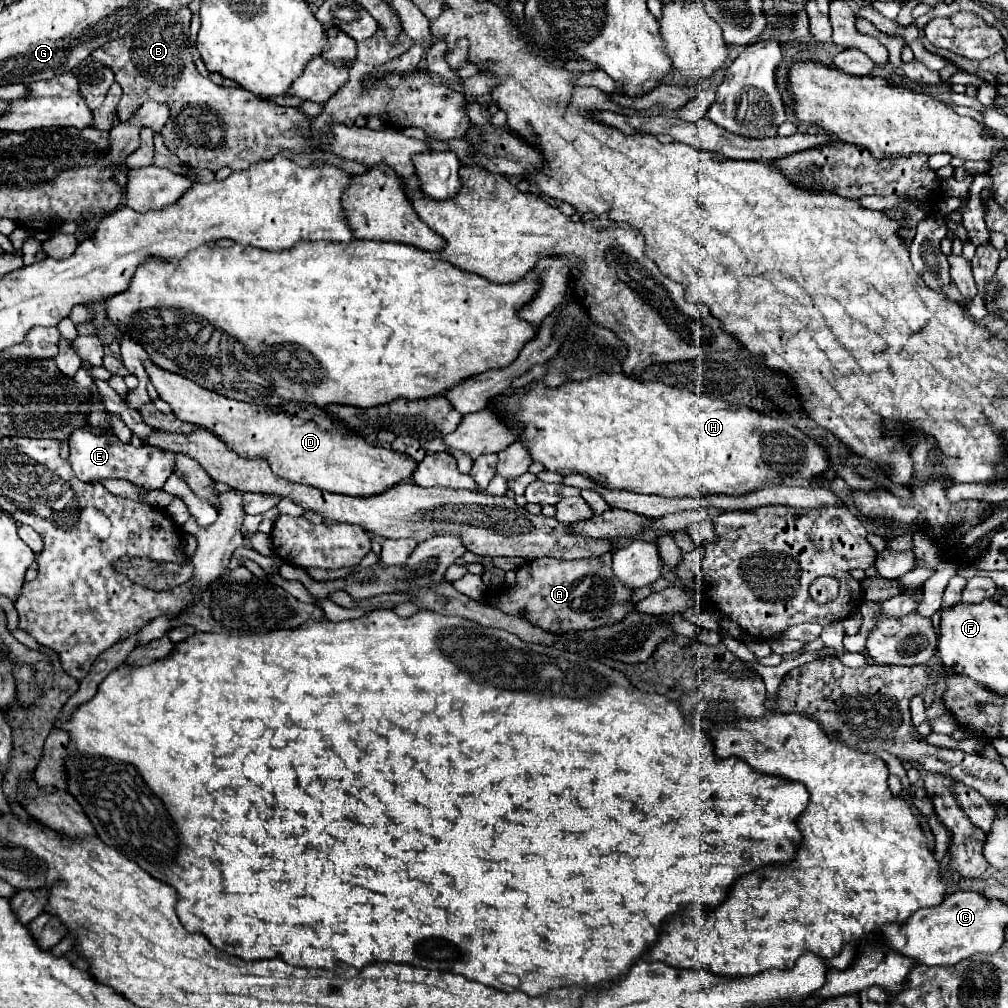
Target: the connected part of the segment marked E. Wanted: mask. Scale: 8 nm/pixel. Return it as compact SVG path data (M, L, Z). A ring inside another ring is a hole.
M76 429L70 437L68 437L68 445L70 445L70 465L76 473L76 477L80 481L90 481L90 479L106 479L106 477L114 477L114 479L128 479L134 485L140 485L142 489L162 489L166 479L172 475L174 465L176 465L176 455L156 449L156 447L134 447L130 443L122 443L120 439L116 439L116 435L108 433L108 435L98 435L86 429Z

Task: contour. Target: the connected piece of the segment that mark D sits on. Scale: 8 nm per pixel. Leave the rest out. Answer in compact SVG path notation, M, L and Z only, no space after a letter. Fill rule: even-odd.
M150 359L144 361L144 367L160 399L170 405L180 421L208 429L226 445L232 445L232 449L236 449L236 453L242 457L268 461L272 471L284 479L330 493L372 497L376 493L384 493L384 489L398 485L400 481L410 479L416 471L418 463L412 461L412 457L384 449L380 445L368 445L362 437L348 433L320 407L298 407L294 403L280 407L260 407L240 403L208 391L182 375L170 373L154 365Z

